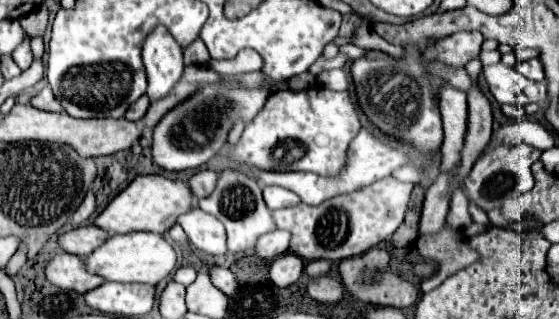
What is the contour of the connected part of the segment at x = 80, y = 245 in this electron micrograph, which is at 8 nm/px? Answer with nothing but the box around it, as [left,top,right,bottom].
[58,226,108,258]

